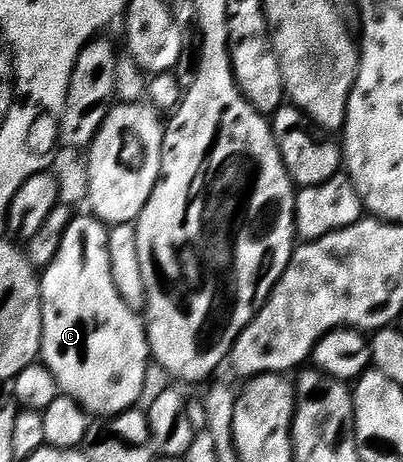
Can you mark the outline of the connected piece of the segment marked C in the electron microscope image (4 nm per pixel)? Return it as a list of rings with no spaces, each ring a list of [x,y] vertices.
[[[75,214],[71,218],[68,229],[64,233],[64,241],[60,241],[60,253],[56,253],[54,260],[45,267],[40,275],[40,286],[42,289],[42,353],[41,362],[50,370],[52,377],[58,383],[59,392],[67,399],[82,406],[82,410],[94,417],[109,417],[119,415],[125,411],[139,406],[138,398],[142,395],[142,390],[146,387],[146,370],[152,367],[150,343],[146,340],[146,328],[143,320],[134,312],[130,306],[116,293],[116,285],[112,281],[112,269],[108,261],[108,237],[110,232],[107,224],[93,214]]]

